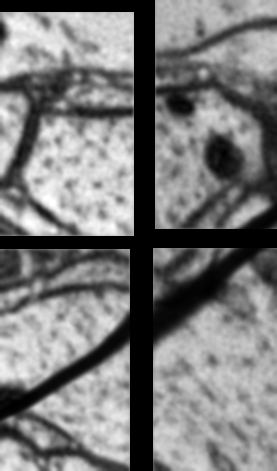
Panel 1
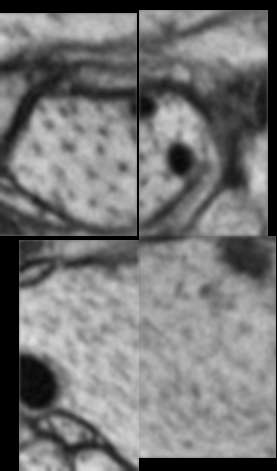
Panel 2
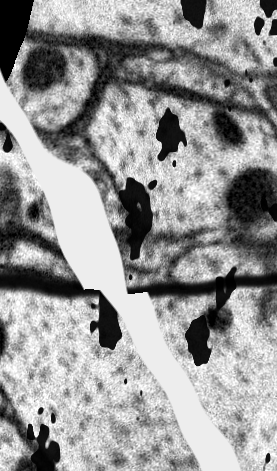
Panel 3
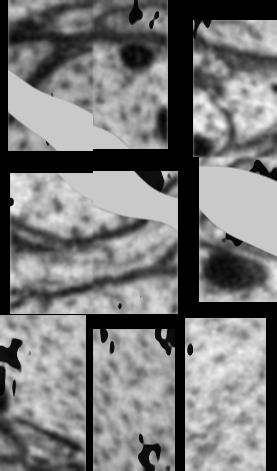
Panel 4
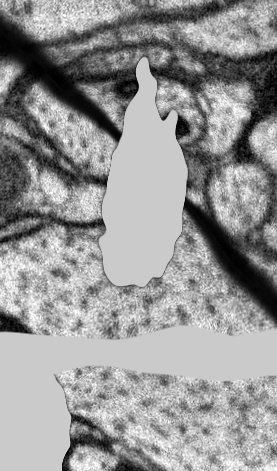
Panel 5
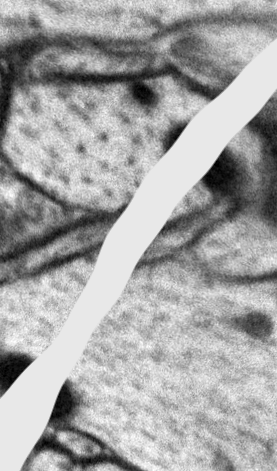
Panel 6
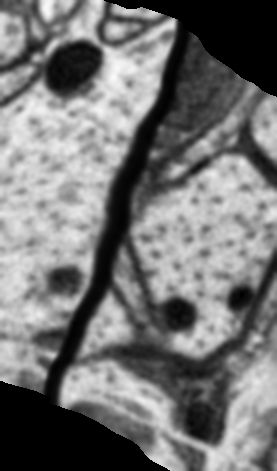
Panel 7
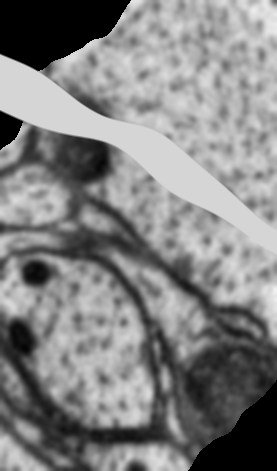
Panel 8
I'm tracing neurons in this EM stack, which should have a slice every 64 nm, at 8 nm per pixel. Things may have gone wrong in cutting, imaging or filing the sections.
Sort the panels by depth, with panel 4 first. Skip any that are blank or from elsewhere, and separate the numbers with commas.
4, 5, 8, 2, 7, 1, 6, 3

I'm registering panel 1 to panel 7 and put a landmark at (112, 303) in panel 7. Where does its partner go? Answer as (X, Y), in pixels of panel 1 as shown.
(238, 215)

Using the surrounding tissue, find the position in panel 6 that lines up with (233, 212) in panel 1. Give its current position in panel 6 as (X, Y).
(225, 220)

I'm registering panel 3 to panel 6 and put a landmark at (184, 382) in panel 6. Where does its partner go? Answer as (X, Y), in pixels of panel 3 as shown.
(105, 378)

